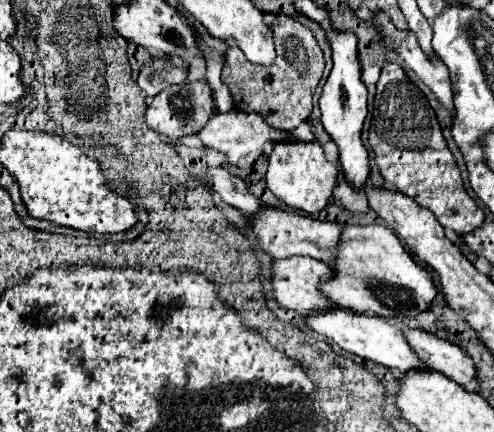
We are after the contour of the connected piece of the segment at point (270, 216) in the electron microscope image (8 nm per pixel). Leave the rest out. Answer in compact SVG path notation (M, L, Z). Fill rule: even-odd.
M274 207L260 209L260 213L256 213L254 219L250 219L250 223L252 223L252 231L258 235L264 251L276 259L302 255L302 257L318 259L318 261L326 263L328 267L336 265L336 255L338 255L336 247L338 247L340 235L342 235L342 229L336 227L336 223L318 221L312 217L288 213L288 211L274 209Z

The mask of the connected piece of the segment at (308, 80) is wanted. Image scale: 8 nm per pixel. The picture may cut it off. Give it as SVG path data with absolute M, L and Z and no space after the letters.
M268 15L268 27L272 27L276 43L276 61L268 69L258 69L258 65L248 63L244 53L232 45L228 47L222 83L228 85L234 99L234 107L240 111L254 111L264 117L264 121L276 129L294 131L312 113L312 97L322 79L324 57L322 51L306 25L300 25L288 15Z

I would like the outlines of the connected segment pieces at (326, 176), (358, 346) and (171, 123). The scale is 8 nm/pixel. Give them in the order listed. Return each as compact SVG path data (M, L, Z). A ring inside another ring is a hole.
M276 143L270 155L270 165L266 173L268 189L288 207L318 215L326 209L334 187L338 185L338 169L332 165L322 151L322 145L316 143Z
M334 309L330 313L320 313L320 315L306 315L304 319L306 319L306 323L310 325L312 331L316 331L322 337L332 339L334 343L338 343L344 351L348 351L352 355L374 361L374 363L378 363L382 367L388 367L388 369L398 369L402 375L412 371L412 369L414 371L428 369L426 363L408 345L404 333L402 333L402 327L396 327L396 325L388 323L386 319L380 319L376 315L374 317L360 315L360 313L354 313L354 311L348 311L348 309Z
M186 81L180 85L172 85L168 89L164 89L162 93L158 93L152 103L148 105L146 111L146 123L156 131L162 133L170 139L182 139L186 135L196 135L200 131L200 127L204 127L204 123L214 115L216 105L212 99L212 89L206 81Z

